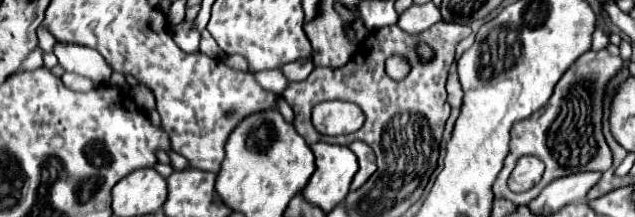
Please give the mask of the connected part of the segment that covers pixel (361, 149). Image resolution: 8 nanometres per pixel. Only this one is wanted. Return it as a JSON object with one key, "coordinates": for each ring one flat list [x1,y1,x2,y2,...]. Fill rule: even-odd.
{"coordinates":[[352,141,348,147,358,157,358,165,360,165,360,169,354,175,352,185,350,185,350,189,354,191,354,189,362,187,370,179,370,175,376,171,376,157,374,157,374,151,364,141]]}

